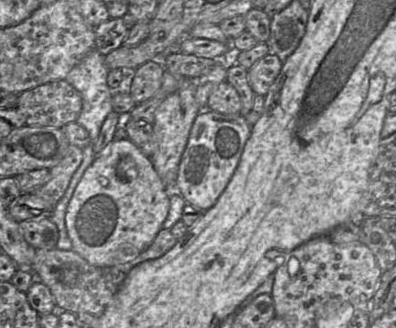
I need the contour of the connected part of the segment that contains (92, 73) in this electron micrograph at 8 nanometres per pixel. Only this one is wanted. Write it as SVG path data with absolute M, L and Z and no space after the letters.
M95 48L65 78L81 95L82 109L75 122L87 130L92 143L97 139L107 115L113 111L114 91L107 83L109 71L105 56Z

